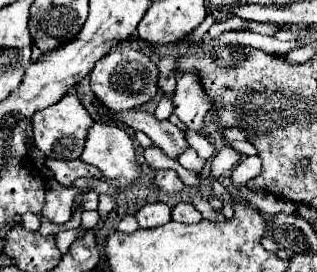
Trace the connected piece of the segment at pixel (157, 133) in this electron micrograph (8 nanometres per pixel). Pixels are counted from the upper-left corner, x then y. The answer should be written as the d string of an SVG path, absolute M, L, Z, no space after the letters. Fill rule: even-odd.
M130 110L130 112L108 112L110 116L116 116L118 120L126 122L134 130L142 130L156 146L160 146L168 158L178 160L178 156L188 150L186 132L176 128L172 122L156 120L152 114L144 110Z

